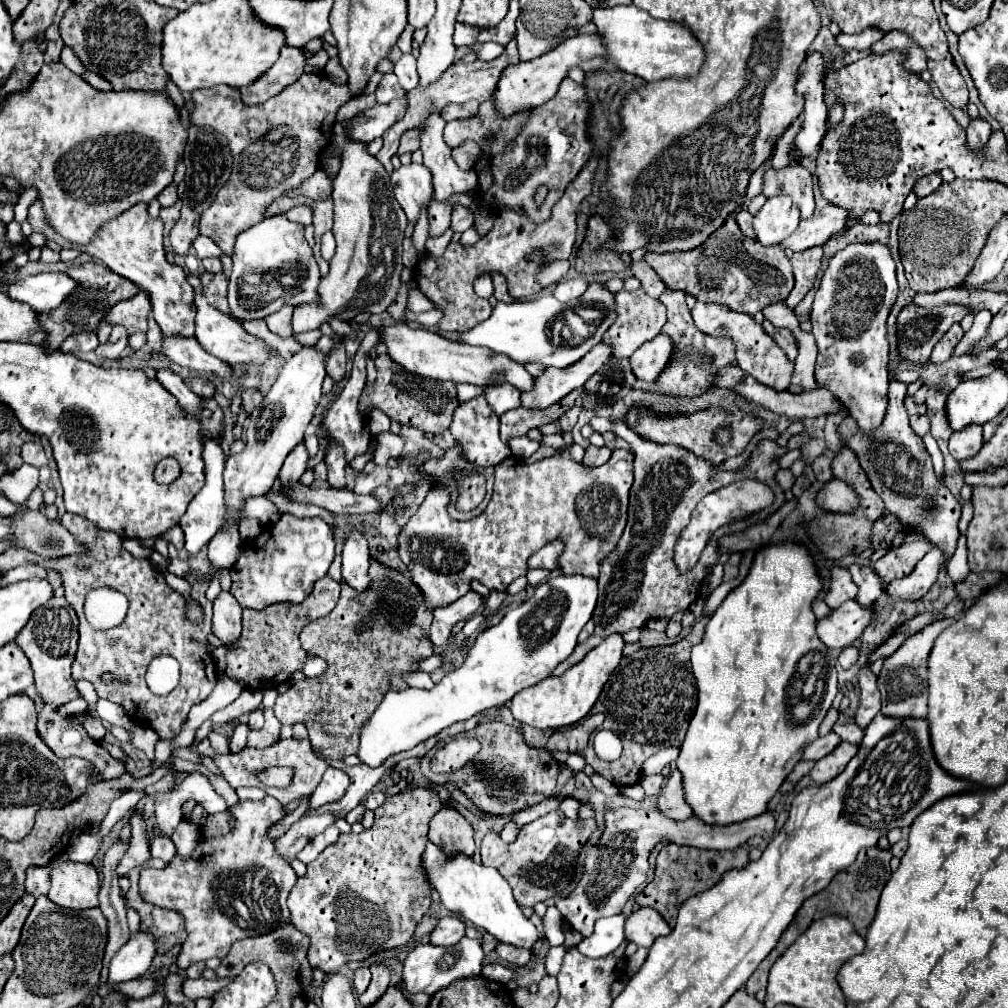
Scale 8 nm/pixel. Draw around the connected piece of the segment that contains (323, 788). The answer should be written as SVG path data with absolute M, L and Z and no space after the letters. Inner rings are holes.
M329 767L325 771L319 787L313 791L309 807L319 807L319 805L325 805L325 803L331 803L331 801L339 799L347 791L349 785L351 785L351 779L345 771Z

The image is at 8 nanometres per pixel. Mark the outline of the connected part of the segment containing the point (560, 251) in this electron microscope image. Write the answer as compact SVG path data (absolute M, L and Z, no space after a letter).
M593 153L591 159L585 163L585 167L579 171L579 175L569 183L563 197L555 203L551 217L543 223L533 223L521 209L505 207L497 219L495 227L489 235L479 239L471 247L463 247L457 241L451 241L445 255L437 259L437 269L433 273L425 271L421 267L417 271L417 283L421 293L431 299L441 311L445 311L445 317L439 321L439 327L443 331L471 331L477 323L483 323L491 315L489 301L475 301L473 293L473 281L481 273L499 271L507 277L509 283L509 295L517 301L525 301L541 293L541 285L537 281L537 273L551 261L569 259L575 245L575 233L577 233L577 209L581 201L591 195L593 189L593 177L599 167L601 153Z

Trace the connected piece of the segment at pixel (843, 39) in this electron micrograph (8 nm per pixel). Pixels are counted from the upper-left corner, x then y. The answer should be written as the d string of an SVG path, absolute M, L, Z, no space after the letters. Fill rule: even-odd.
M865 29L859 35L845 35L845 33L841 33L839 37L835 37L835 43L839 47L845 47L845 49L869 49L881 37L883 37L883 33L879 29Z

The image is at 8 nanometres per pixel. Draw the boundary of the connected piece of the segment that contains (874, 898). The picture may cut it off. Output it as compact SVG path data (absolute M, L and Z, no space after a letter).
M879 847L863 849L863 851L859 853L857 861L855 861L845 873L843 873L843 871L837 873L835 879L831 881L831 885L829 885L825 891L809 897L809 899L801 905L801 909L797 911L793 923L791 923L791 925L787 927L787 931L781 935L781 939L779 939L779 943L775 945L775 949L761 961L761 965L757 967L757 971L749 977L749 981L745 983L745 991L747 991L749 995L755 995L757 991L765 989L765 987L767 987L769 969L773 967L773 963L785 953L785 949L787 949L789 945L795 943L795 939L797 939L803 931L807 931L807 927L809 927L813 921L817 921L817 919L821 919L821 917L825 917L825 915L845 917L845 919L849 919L849 921L853 923L853 927L857 929L857 933L867 935L867 929L869 929L869 925L873 923L875 913L877 913L877 905L879 905L881 891L883 891L885 883L891 879L889 861L891 861L891 851L883 851L883 849L879 849Z

